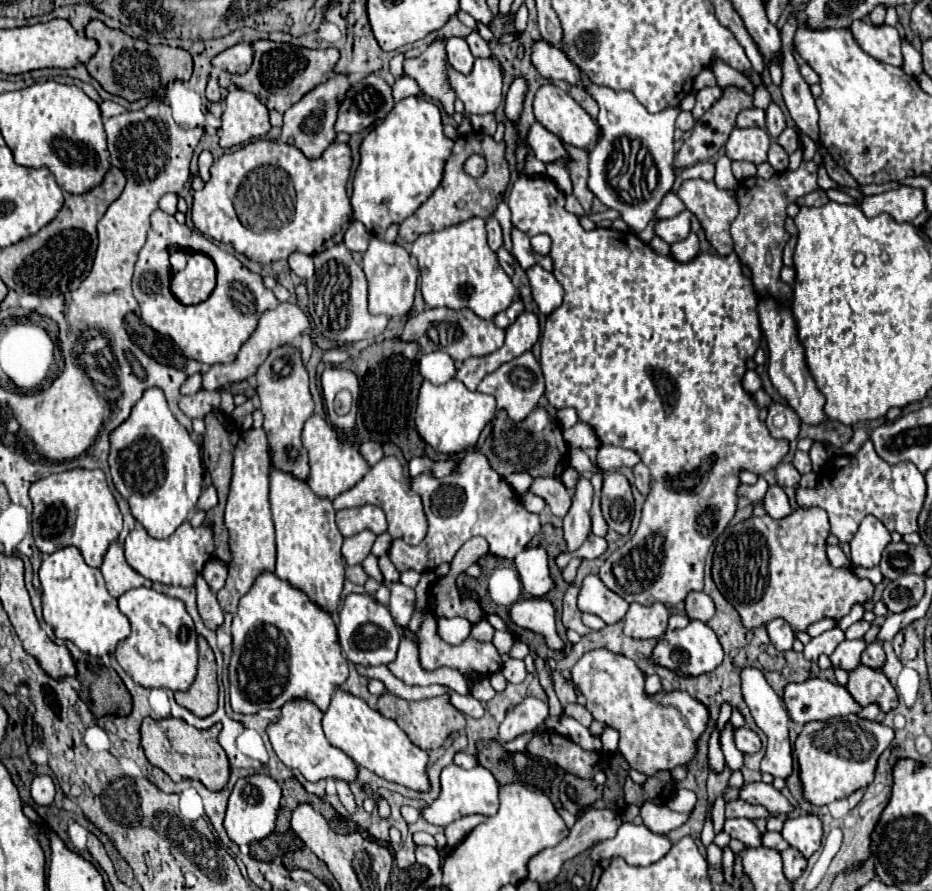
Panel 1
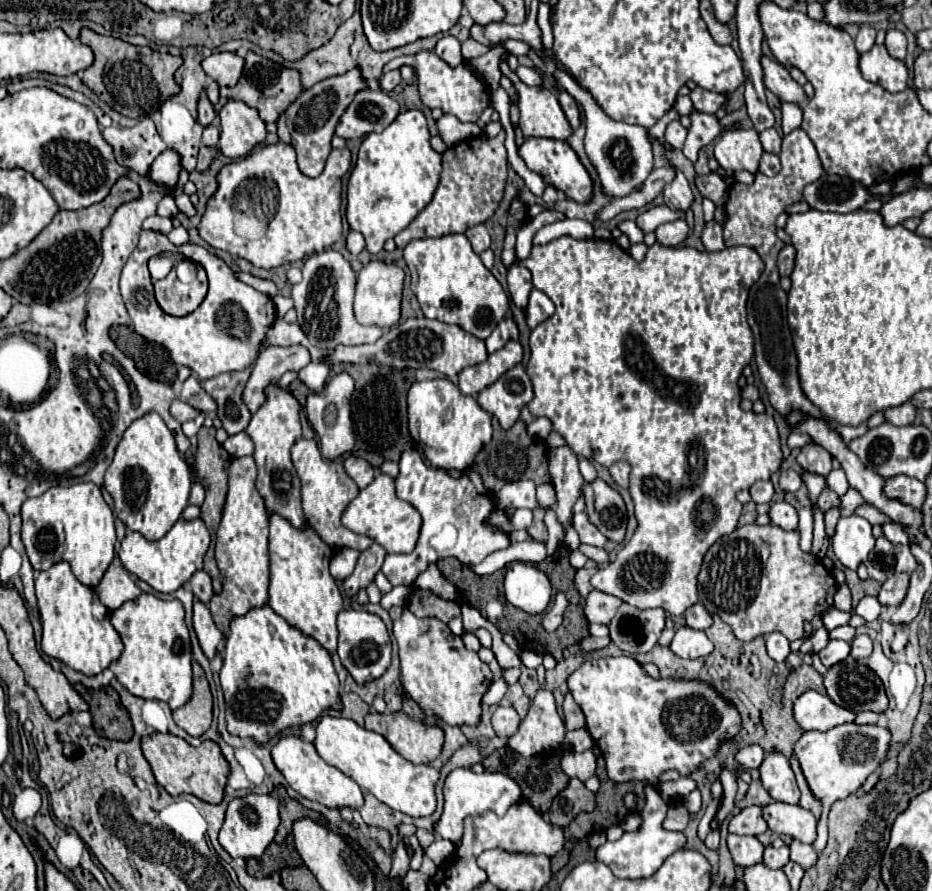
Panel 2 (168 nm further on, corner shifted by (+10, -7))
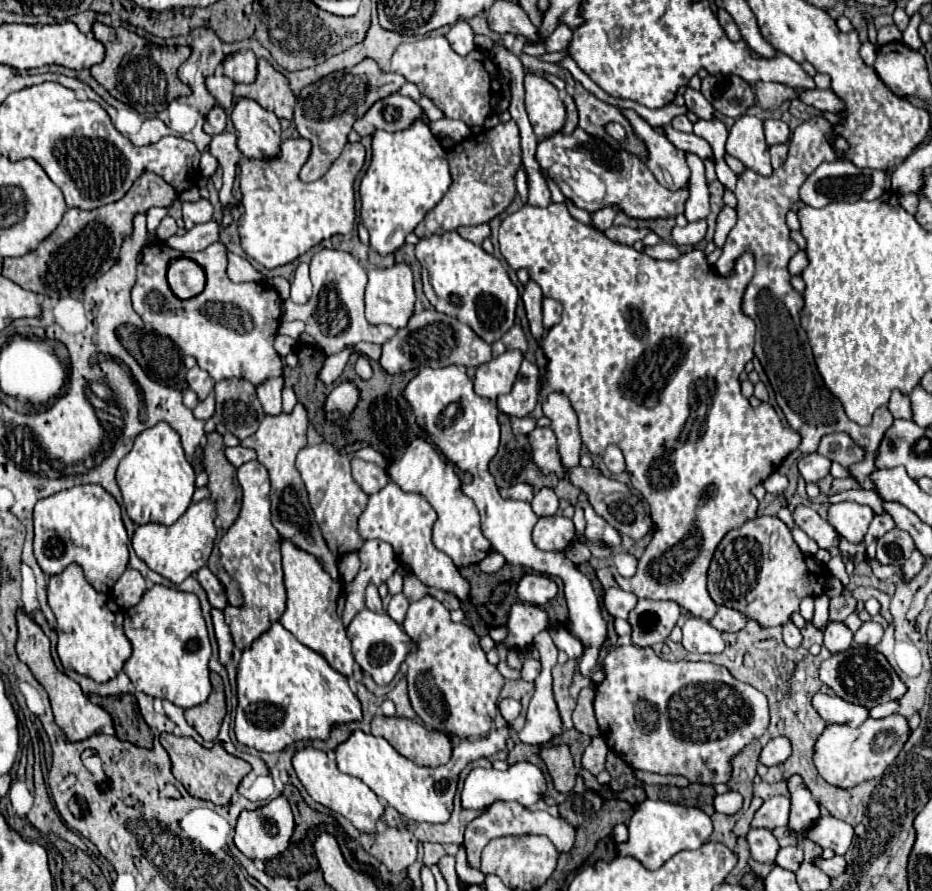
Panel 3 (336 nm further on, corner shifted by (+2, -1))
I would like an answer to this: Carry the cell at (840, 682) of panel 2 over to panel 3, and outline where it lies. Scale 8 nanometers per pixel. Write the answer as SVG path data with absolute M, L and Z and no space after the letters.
M859 645L825 659L819 667L819 679L825 685L829 685L841 699L867 709L887 701L895 701L903 697L903 693L907 691L907 687L901 683L901 679L881 653L877 653L871 647L859 647Z

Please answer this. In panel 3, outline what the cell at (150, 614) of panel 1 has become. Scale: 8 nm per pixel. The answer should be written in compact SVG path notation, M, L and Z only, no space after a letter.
M155 585L145 591L143 599L135 607L125 611L123 629L133 645L133 655L125 661L123 671L139 691L151 697L167 699L183 709L207 701L211 693L207 667L211 643L197 595Z

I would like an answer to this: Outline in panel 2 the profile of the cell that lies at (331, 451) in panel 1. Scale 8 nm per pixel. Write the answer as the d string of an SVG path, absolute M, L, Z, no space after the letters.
M299 439L293 449L291 449L291 461L297 469L297 475L301 479L301 497L303 497L303 513L307 523L313 527L313 531L323 539L323 543L327 543L331 549L343 549L343 547L351 547L357 551L365 551L373 541L363 537L363 535L355 535L353 531L347 531L341 525L341 515L345 511L345 507L355 499L355 495L359 495L359 489L355 485L355 481L345 473L343 463L341 461L327 461L323 459L319 445L315 439L307 441L307 439Z

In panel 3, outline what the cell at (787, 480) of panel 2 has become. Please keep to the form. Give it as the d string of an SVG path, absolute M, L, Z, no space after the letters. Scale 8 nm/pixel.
M809 453L809 455L803 455L799 461L797 461L797 469L801 473L801 477L807 481L807 483L815 483L819 481L821 477L829 475L829 465L831 461L819 453Z

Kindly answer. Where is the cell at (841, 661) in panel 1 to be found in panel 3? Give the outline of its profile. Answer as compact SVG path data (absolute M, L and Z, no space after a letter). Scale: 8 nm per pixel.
M829 621L827 629L825 629L825 647L831 653L847 651L851 647L851 641L853 641L853 633L843 623Z

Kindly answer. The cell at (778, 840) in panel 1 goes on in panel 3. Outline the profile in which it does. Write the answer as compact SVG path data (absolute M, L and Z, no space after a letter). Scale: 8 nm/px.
M781 847L777 853L777 865L789 871L797 871L803 861L803 851L799 847Z

